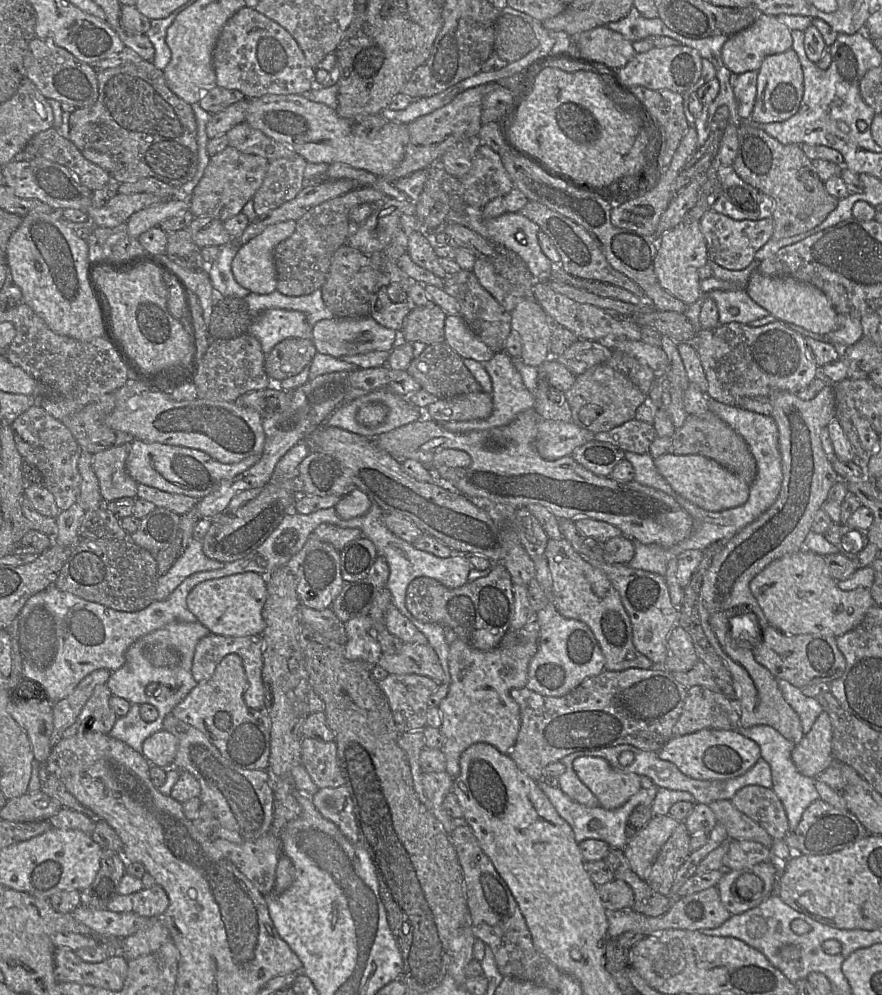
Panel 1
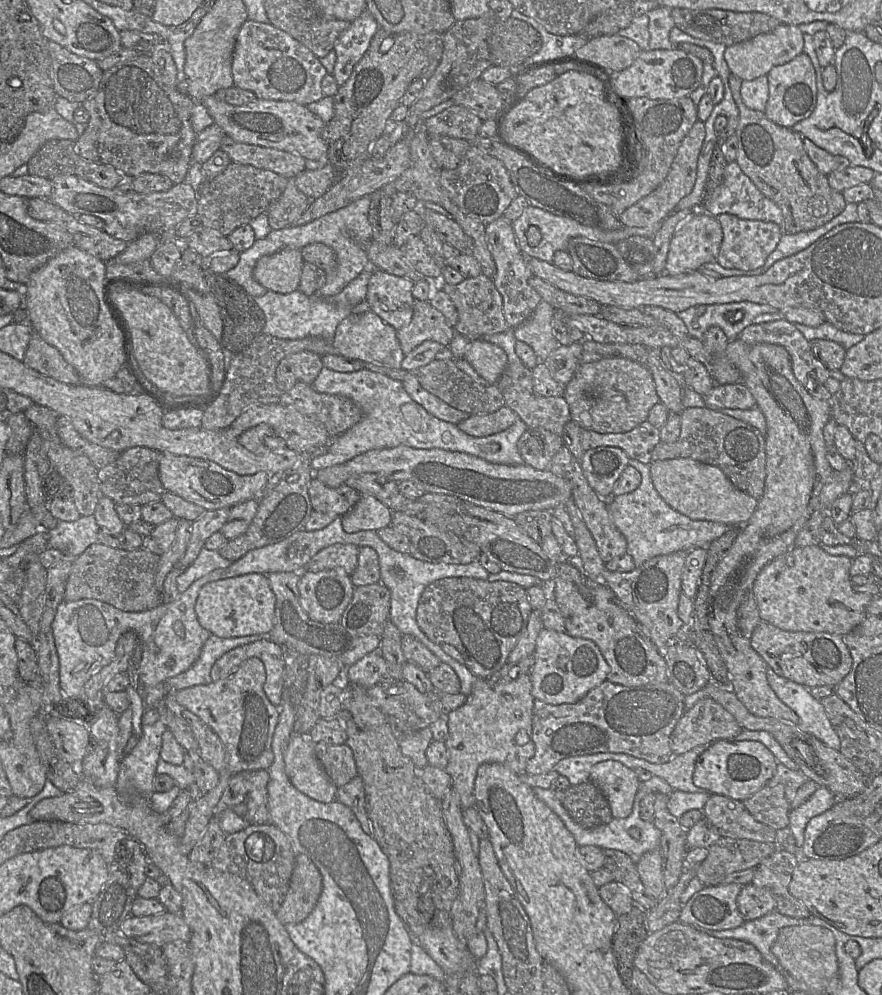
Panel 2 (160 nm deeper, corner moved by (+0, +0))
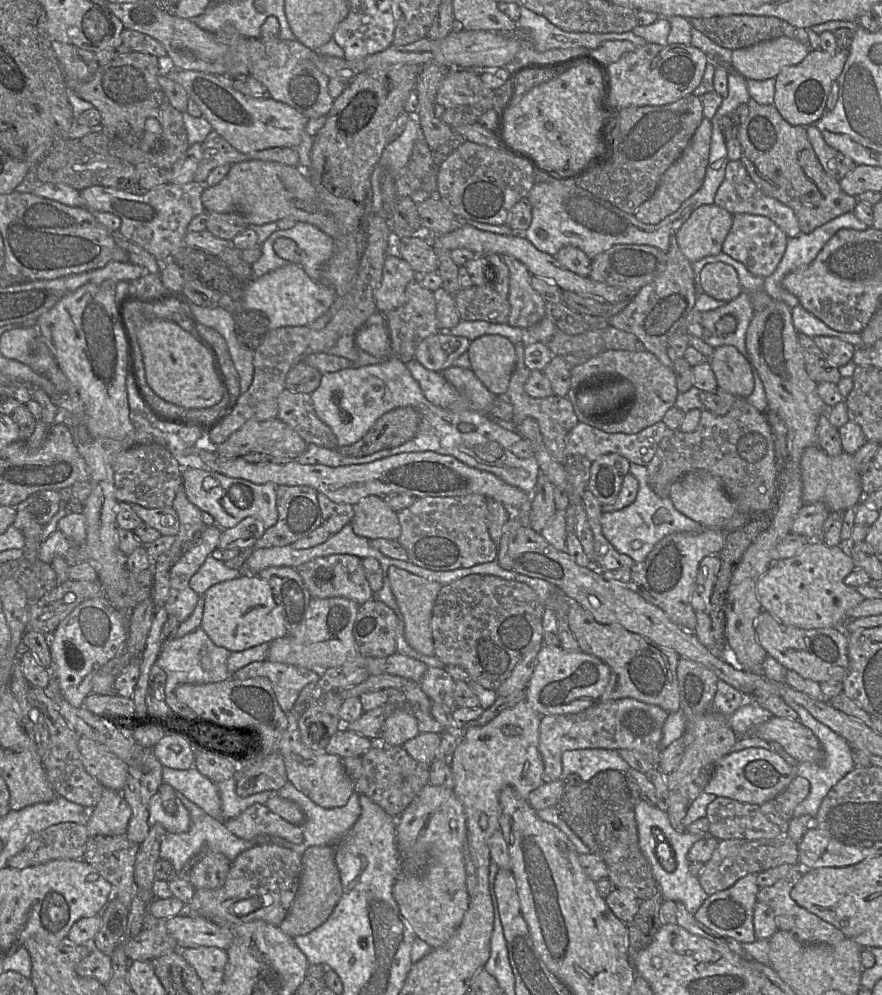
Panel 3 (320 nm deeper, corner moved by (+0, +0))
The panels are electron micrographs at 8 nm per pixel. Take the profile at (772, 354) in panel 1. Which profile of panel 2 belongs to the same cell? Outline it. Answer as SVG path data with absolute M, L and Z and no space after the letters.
M784 319L751 324L740 333L738 339L747 344L770 343L783 346L790 355L794 376L808 392L816 386L824 385L830 377L831 370L813 355L809 341L794 324Z

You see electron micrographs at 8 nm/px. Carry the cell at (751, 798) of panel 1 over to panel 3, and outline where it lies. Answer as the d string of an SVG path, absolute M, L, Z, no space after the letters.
M796 776L783 792L760 805L761 812L773 823L789 823L795 807L809 794L810 783L801 776Z

